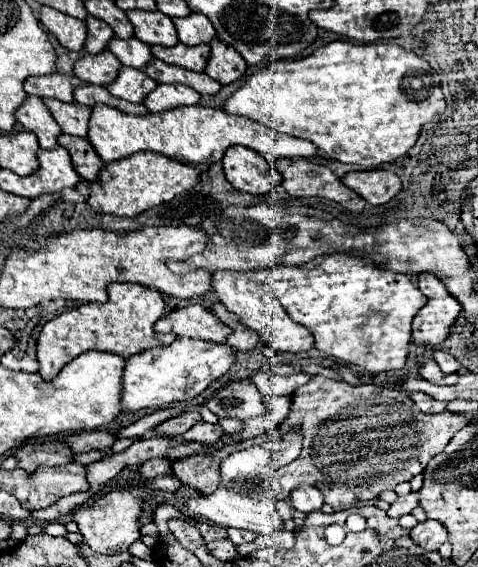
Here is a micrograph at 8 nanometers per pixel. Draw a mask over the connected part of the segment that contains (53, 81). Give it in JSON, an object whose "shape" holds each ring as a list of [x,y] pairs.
{"shape":[[[52,73],[44,77],[28,77],[24,81],[24,91],[28,95],[36,97],[52,97],[64,103],[72,103],[74,89],[80,87],[82,81],[74,75],[62,75],[62,73]]]}

